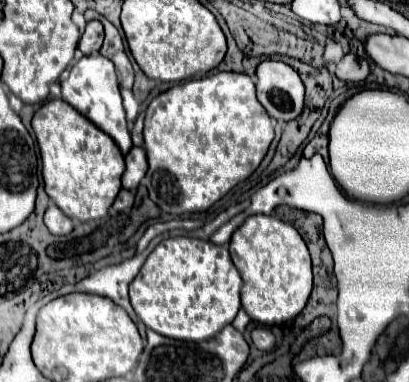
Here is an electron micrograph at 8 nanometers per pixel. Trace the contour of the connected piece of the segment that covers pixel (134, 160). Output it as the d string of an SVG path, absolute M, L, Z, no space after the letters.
M133 147L133 149L125 155L125 173L123 173L123 177L121 177L123 189L135 191L145 173L147 173L145 149L143 149L143 147Z

